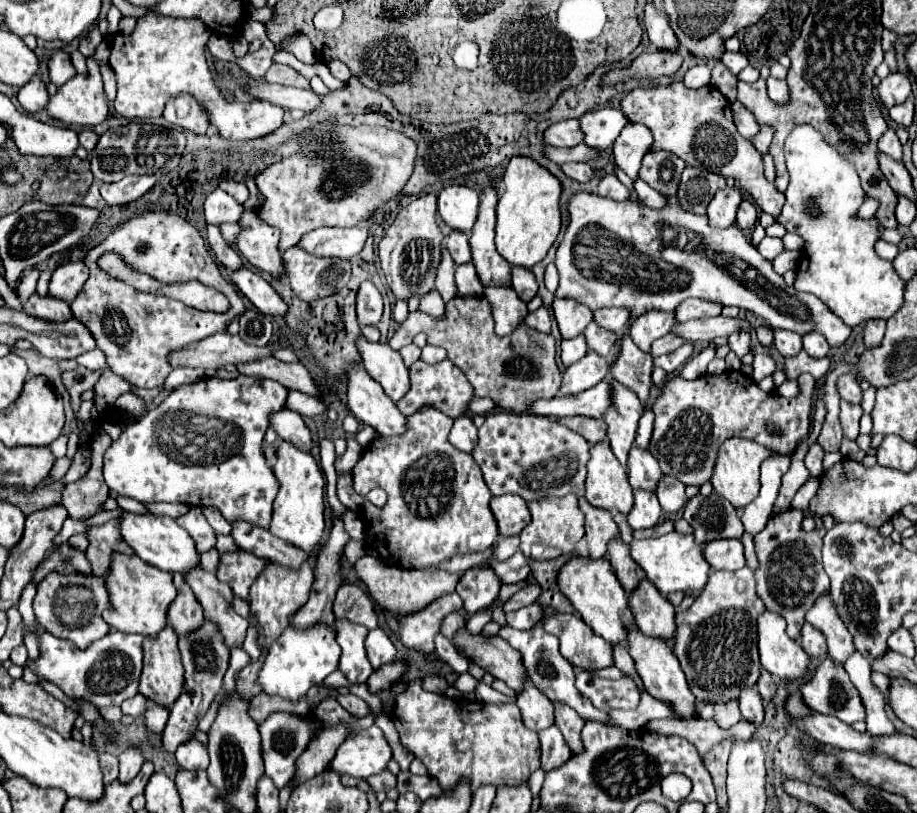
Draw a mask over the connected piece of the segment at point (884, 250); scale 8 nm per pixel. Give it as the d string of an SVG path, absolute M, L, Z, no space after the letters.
M877 241L877 253L879 253L883 259L893 261L893 259L897 257L897 253L899 253L899 247L895 247L895 245L887 243L887 241Z

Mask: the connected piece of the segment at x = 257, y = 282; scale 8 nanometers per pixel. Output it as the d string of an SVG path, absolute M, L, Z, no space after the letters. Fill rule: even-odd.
M241 267L239 271L229 273L229 277L261 313L273 317L283 317L287 313L287 305L283 303L283 299L265 279L261 279L261 275L249 271L247 267Z

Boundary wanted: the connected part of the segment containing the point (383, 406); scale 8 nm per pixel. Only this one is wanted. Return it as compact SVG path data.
M353 365L347 375L349 411L363 423L371 425L379 435L393 437L407 429L407 419L397 405L385 395L381 385L365 375L361 365Z

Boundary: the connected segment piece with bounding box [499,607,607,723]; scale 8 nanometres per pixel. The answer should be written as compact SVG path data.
M545 607L545 609L543 609L543 619L537 621L537 627L533 627L533 629L529 629L529 631L519 631L519 629L513 629L513 627L505 625L505 627L501 627L499 635L501 635L507 643L511 643L511 647L515 647L515 649L521 653L521 661L523 661L523 667L525 667L527 677L529 677L551 701L561 701L561 703L569 705L569 707L575 709L585 721L599 721L599 723L605 723L605 721L607 721L607 713L595 709L595 707L587 701L587 697L583 697L583 695L577 691L577 687L575 687L575 673L577 673L577 671L573 669L573 665L571 665L565 657L561 657L557 637L553 637L551 633L547 633L547 631L543 629L543 621L545 621L547 617L551 617L553 613L557 613L557 611L551 609L551 607Z

